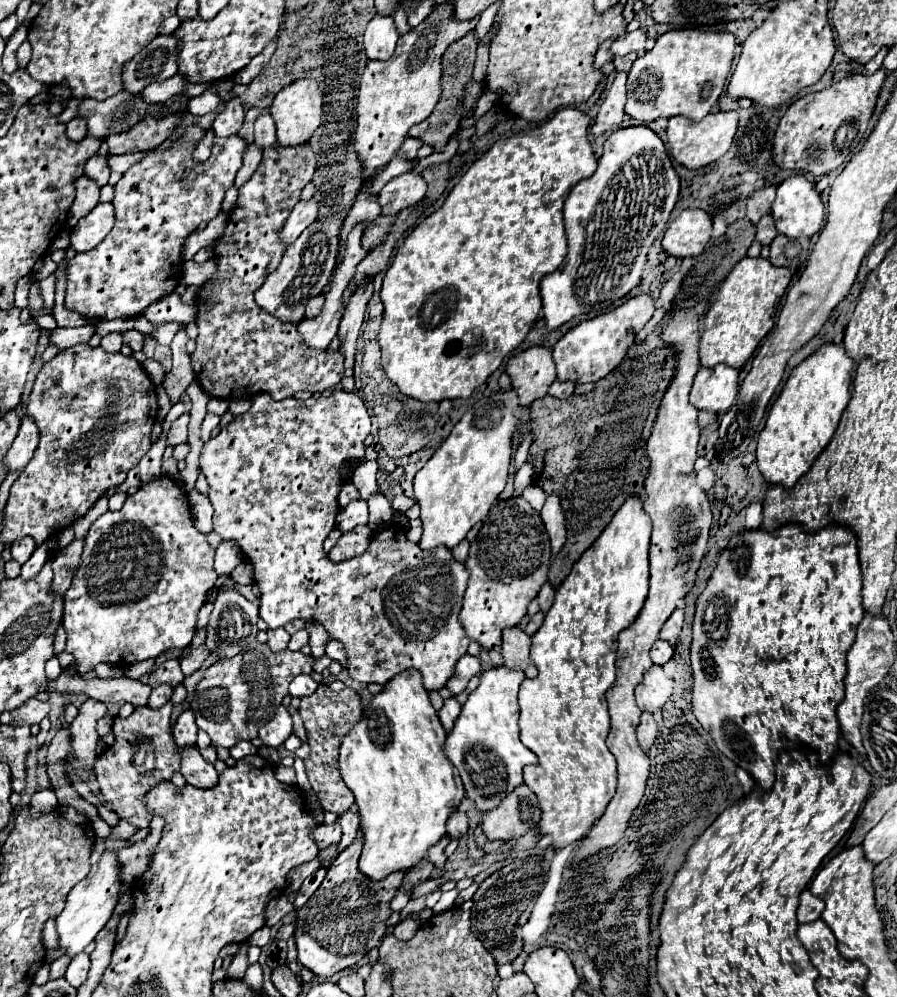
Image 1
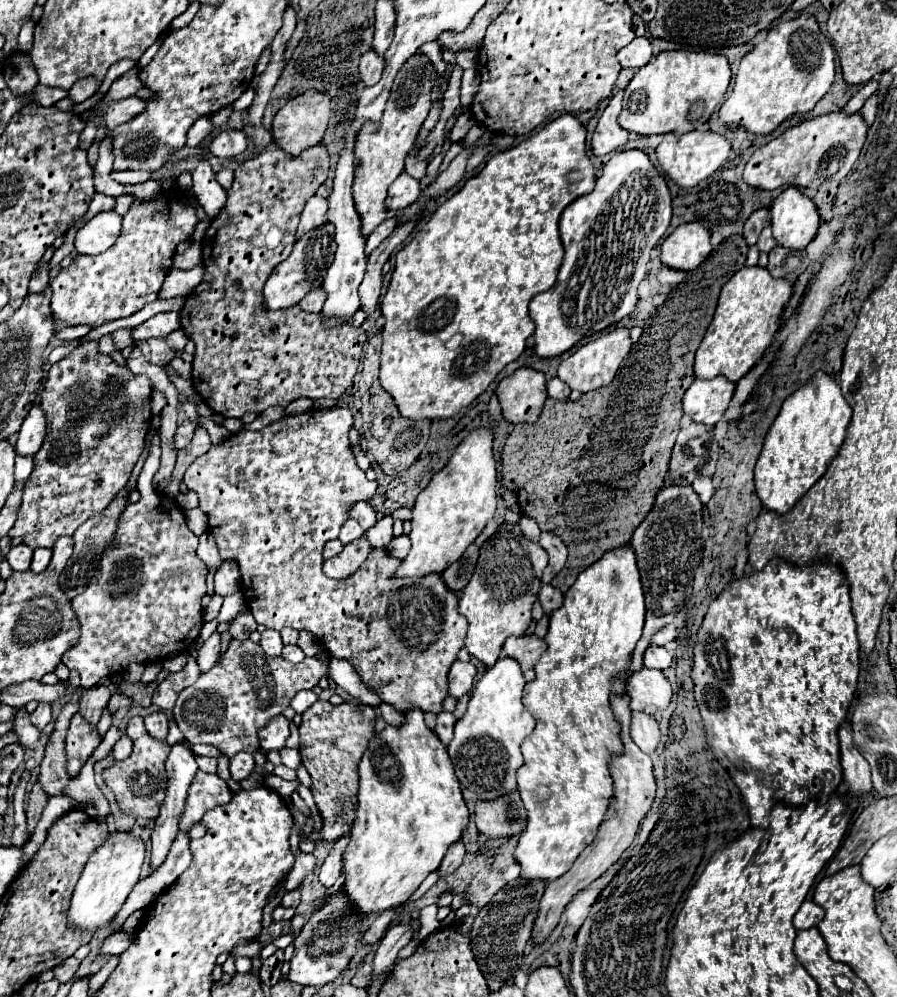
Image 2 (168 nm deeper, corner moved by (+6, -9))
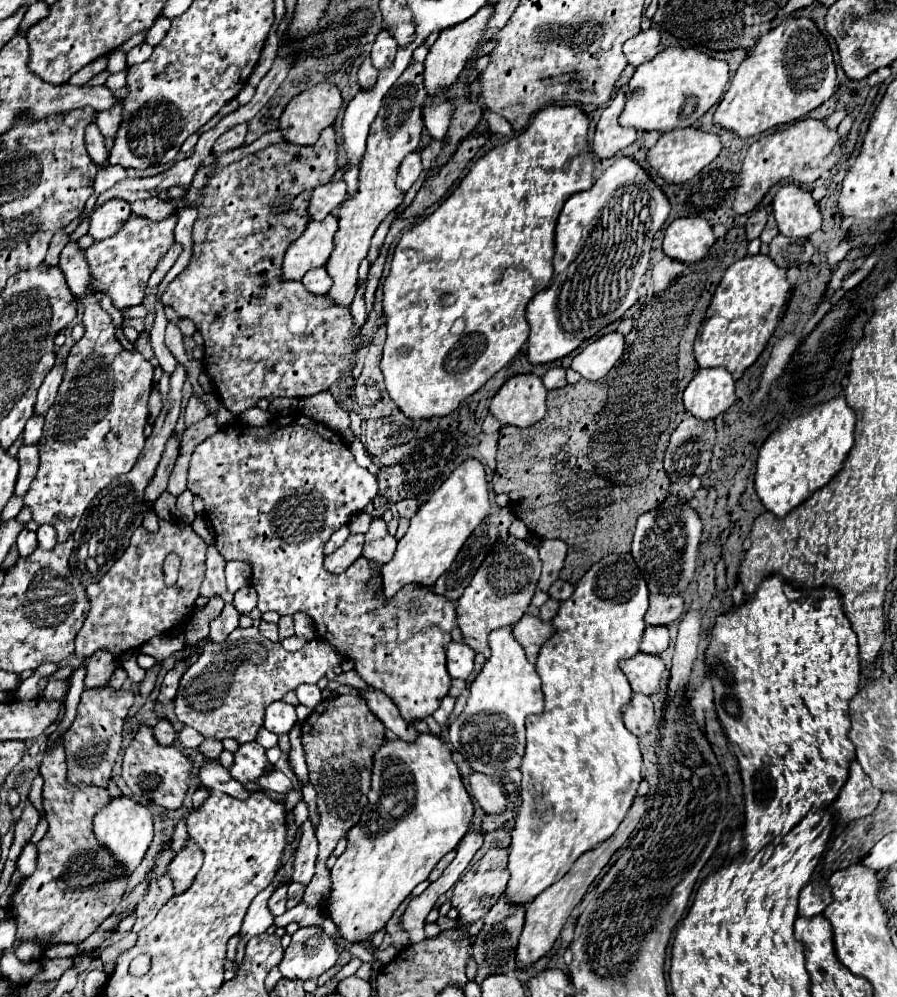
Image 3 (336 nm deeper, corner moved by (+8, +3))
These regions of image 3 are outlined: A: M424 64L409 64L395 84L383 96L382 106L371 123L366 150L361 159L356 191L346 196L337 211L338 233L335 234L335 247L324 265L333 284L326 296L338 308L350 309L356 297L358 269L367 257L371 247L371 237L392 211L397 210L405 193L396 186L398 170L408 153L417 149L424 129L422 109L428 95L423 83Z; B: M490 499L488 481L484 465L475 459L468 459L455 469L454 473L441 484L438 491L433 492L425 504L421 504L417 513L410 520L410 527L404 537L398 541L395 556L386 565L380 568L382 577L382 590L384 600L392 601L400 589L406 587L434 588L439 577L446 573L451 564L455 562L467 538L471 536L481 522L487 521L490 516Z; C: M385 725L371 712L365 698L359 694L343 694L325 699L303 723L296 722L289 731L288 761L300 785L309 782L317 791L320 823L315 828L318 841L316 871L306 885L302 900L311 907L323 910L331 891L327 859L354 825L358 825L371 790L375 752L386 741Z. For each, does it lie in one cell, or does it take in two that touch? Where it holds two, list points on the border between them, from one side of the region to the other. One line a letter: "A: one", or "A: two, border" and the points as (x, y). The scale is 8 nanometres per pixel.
A: one
B: one
C: two, border (303, 723), (301, 725), (300, 739), (310, 781)

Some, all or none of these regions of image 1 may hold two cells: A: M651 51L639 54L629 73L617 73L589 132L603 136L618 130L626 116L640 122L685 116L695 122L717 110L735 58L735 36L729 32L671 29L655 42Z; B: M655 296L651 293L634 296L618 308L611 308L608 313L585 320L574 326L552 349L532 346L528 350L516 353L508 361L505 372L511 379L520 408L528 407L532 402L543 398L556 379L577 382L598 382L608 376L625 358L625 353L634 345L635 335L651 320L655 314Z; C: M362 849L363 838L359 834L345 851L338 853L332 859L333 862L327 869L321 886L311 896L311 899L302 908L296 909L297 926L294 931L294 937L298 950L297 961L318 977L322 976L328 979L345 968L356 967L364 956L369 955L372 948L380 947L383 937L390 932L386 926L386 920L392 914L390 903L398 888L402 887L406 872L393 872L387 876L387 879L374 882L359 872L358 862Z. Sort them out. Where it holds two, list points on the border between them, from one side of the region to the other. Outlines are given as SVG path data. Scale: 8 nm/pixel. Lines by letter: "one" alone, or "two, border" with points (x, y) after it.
A: two, border (628, 73), (625, 80), (626, 102), (623, 106), (626, 115)
B: two, border (552, 349), (551, 354), (557, 378)
C: one

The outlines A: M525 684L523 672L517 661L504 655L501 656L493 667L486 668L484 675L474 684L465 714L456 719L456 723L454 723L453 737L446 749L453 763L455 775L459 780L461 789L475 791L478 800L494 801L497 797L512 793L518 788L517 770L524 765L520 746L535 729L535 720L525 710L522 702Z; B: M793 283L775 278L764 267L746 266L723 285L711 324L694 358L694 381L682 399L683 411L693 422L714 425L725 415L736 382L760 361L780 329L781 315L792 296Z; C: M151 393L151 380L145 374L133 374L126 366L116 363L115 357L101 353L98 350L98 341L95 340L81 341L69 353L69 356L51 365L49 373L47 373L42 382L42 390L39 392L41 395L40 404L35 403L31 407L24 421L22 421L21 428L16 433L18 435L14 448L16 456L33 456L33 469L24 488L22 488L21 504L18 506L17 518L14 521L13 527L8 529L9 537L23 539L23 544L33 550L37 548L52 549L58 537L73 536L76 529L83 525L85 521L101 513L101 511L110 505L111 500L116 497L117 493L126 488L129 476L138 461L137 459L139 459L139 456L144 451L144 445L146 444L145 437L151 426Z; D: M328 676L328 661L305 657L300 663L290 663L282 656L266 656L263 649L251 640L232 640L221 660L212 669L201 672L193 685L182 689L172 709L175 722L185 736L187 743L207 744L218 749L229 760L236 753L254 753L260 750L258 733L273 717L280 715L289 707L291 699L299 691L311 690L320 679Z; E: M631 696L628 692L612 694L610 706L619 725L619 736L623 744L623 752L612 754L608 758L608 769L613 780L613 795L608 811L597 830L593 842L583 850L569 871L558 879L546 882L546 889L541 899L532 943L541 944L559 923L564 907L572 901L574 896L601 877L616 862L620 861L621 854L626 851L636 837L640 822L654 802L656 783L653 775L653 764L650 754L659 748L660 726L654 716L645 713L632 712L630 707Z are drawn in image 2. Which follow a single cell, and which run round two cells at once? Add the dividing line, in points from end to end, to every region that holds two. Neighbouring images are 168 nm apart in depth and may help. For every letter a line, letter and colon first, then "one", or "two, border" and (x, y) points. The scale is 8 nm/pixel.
A: one
B: two, border (694, 378), (711, 378), (717, 374), (723, 374), (735, 382)
C: two, border (40, 404), (45, 419), (46, 433), (34, 456)
D: one
E: two, border (632, 712), (629, 730), (630, 738), (645, 753), (649, 754)

